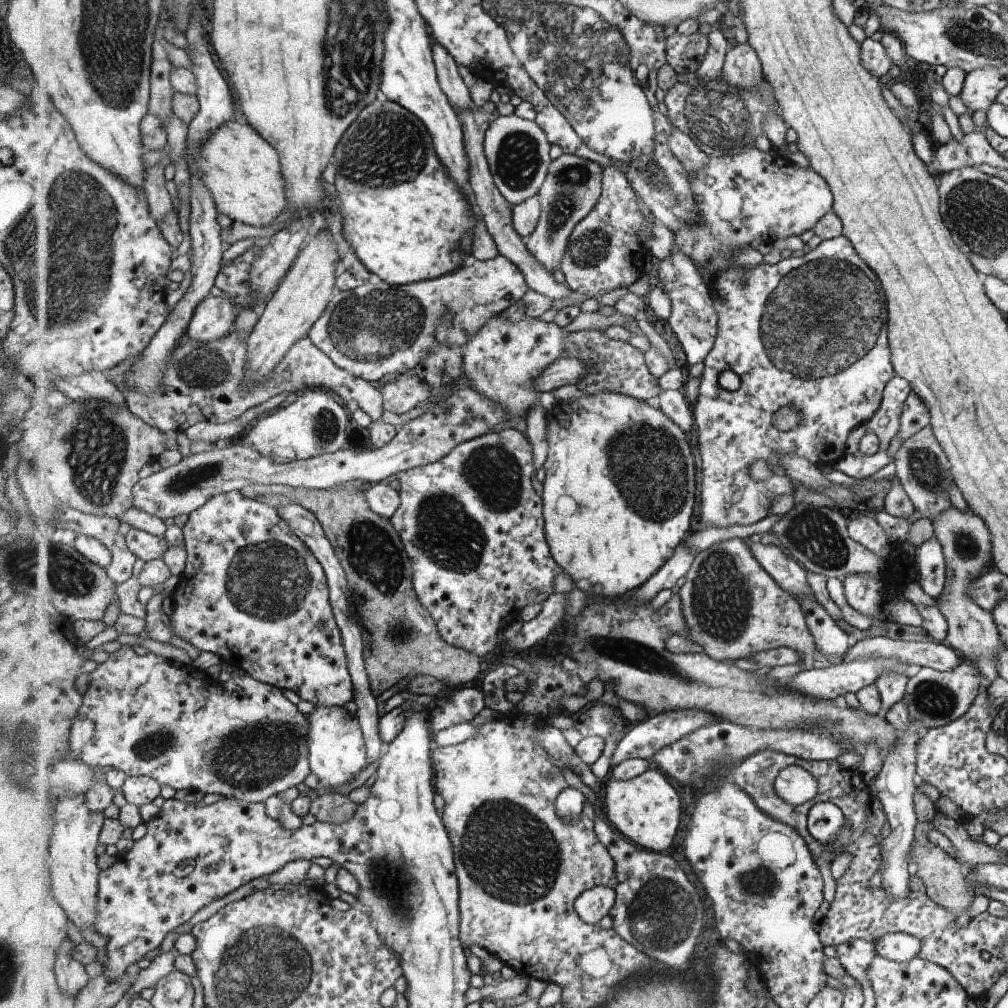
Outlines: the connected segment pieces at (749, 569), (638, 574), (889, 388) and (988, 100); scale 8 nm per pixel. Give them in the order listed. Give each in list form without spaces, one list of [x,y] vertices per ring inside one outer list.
[[[730,538],[708,549],[698,551],[689,572],[679,584],[679,597],[684,606],[685,622],[689,626],[689,640],[704,648],[704,652],[717,661],[753,659],[759,652],[787,647],[806,658],[806,669],[811,666],[811,653],[817,650],[813,635],[807,626],[807,618],[802,604],[792,594],[783,590],[777,581],[755,558],[747,539]]]
[[[601,393],[587,395],[578,401],[555,403],[551,412],[546,414],[547,443],[549,451],[544,462],[545,481],[543,482],[544,517],[546,522],[546,537],[551,547],[553,558],[568,573],[577,588],[591,594],[592,597],[627,599],[640,589],[662,566],[671,560],[677,549],[687,539],[695,516],[695,500],[697,500],[697,480],[695,480],[695,458],[693,448],[685,431],[666,415],[655,403],[643,403],[617,393]]]
[[[895,376],[885,384],[880,409],[868,422],[869,431],[873,431],[880,438],[880,451],[887,449],[889,441],[898,432],[901,407],[911,391],[909,383],[901,377]]]
[[[981,67],[966,73],[959,98],[962,103],[975,110],[986,110],[995,101],[1001,87],[1006,85],[1003,68]]]

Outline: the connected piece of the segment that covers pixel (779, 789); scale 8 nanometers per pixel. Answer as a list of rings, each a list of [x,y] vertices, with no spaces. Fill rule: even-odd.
[[[791,765],[777,777],[776,792],[787,802],[802,805],[817,796],[819,785],[819,780],[808,770],[799,765]]]

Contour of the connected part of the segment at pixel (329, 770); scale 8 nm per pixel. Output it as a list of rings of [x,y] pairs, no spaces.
[[[316,706],[307,715],[305,737],[312,772],[320,781],[319,785],[326,790],[355,782],[355,778],[367,767],[368,754],[363,728],[359,728],[359,720],[349,716],[346,708]]]

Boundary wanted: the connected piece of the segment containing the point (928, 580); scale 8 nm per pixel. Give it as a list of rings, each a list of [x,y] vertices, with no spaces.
[[[933,536],[915,548],[914,563],[921,590],[936,600],[942,593],[945,574],[944,558]]]

